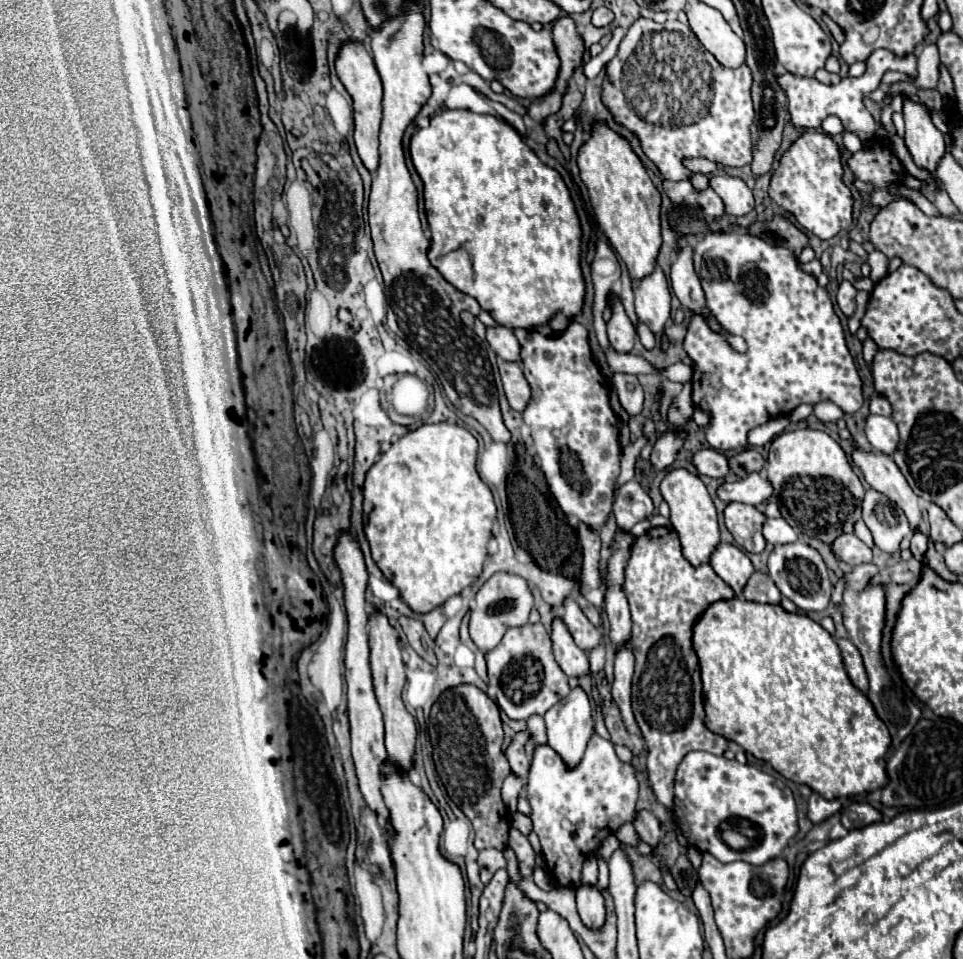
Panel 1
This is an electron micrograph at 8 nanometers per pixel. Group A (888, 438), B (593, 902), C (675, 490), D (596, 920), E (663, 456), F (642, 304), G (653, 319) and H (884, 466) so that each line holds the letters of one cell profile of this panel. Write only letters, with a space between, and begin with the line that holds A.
A
B D
C
E
F G
H

